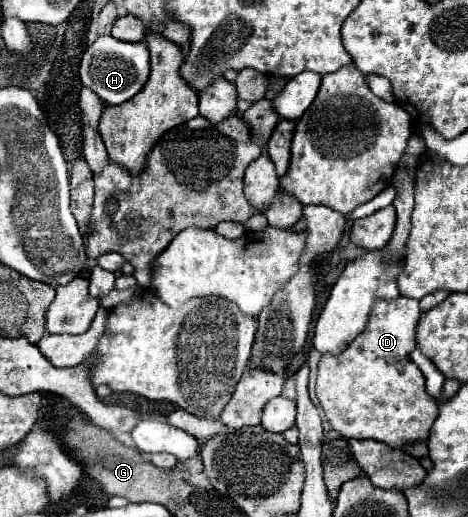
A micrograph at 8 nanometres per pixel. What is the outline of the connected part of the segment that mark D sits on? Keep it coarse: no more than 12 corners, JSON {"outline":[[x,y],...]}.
{"outline":[[377,299],[321,357],[317,399],[345,439],[427,441],[439,405],[411,361],[418,300]]}

